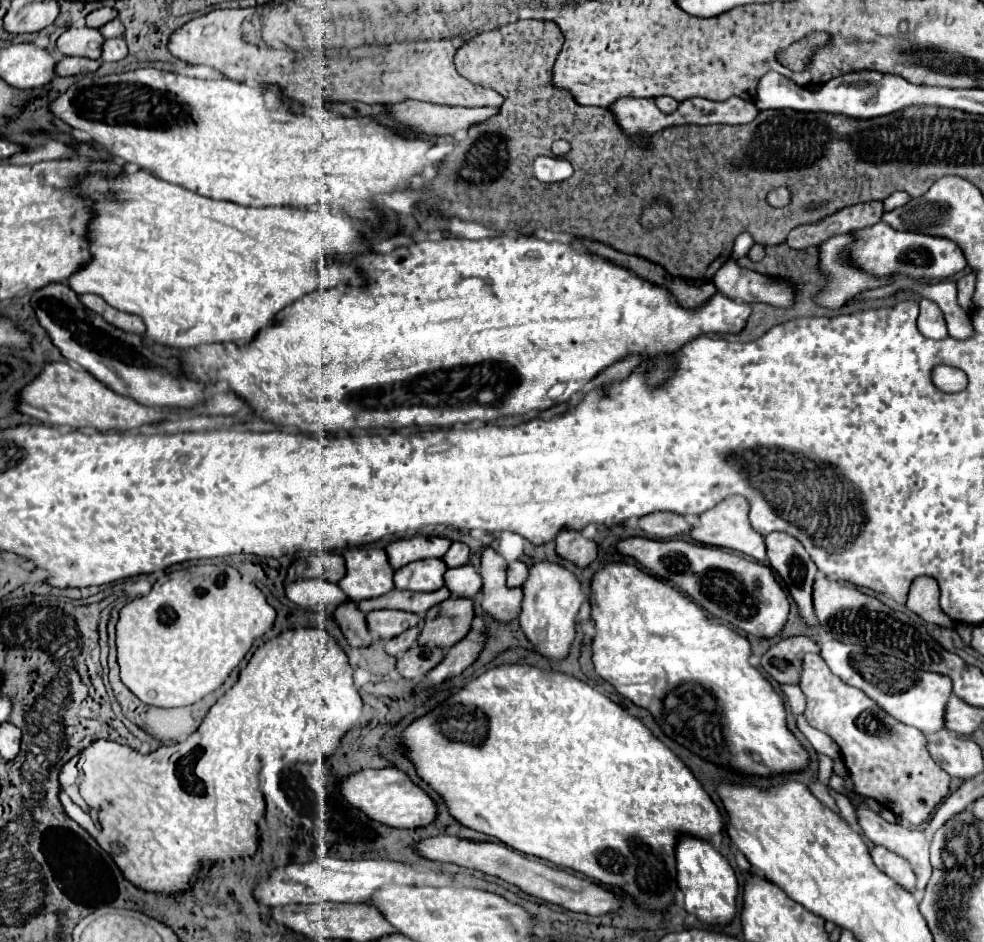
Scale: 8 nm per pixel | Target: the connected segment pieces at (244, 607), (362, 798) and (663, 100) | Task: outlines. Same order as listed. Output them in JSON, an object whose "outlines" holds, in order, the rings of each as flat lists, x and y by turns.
{"outlines":[[[200,564,168,572,154,582,146,596,128,602,120,610,116,624,120,680,142,702,152,706,176,708,194,704,224,684,234,666,246,656,252,642,272,628,274,618,276,612,266,602,264,594,254,584,244,582,240,572,228,564]],[[396,768,382,770,360,770,346,776,340,784,340,796,348,800,354,808,360,808,370,820,380,824,388,824,392,828,420,828,436,818,436,804,428,798,428,794,418,788,404,772]],[[660,96,660,98,656,98,656,106,660,108,660,112,672,114,678,108,678,102,672,100,672,96]]]}

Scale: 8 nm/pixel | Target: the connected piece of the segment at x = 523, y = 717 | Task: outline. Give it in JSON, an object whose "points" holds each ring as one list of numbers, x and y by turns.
{"points":[[500,664,484,672,482,676,470,680,464,688,452,694,450,700,438,704,436,710,430,710,428,714,420,716,410,726,406,726,404,732,400,734,400,746,404,750,404,756,414,764,416,774,436,794,444,798,448,812,462,826,494,836,514,850,550,860,556,866,568,866,600,884,618,886,624,892,628,892,634,900,638,900,646,910,664,910,676,900,678,884,676,884,674,848,676,848,678,836,682,832,688,832,688,834,710,840,714,834,718,834,724,828,718,806,704,792,704,788,694,778,694,774,684,766,684,762,666,744,662,744,638,718,631,716,622,706,612,702,608,696,600,694,598,690,594,690,592,686,588,686,586,682,570,674,540,670,528,664]]}

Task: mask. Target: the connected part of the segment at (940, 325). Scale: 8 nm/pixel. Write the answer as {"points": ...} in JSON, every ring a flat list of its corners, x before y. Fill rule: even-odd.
{"points":[[921,299,919,302,918,330,924,336,932,336,932,338,948,336,944,316,935,302,928,299]]}

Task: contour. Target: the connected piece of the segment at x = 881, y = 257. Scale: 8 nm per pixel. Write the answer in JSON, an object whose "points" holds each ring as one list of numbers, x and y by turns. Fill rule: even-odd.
{"points":[[884,222,872,228,858,230,858,240,850,246,850,262,860,270,876,276,886,274,908,274,914,278,950,278,966,268,964,254,954,240,920,234,920,232,898,232]]}

